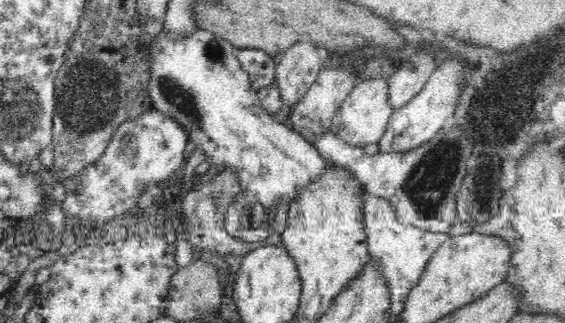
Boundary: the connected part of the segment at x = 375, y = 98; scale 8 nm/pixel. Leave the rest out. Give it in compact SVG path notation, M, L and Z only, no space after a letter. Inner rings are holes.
M371 77L371 79L361 80L332 117L330 129L346 142L364 148L370 143L381 141L383 135L387 133L389 121L396 110L389 91L391 91L389 77Z

